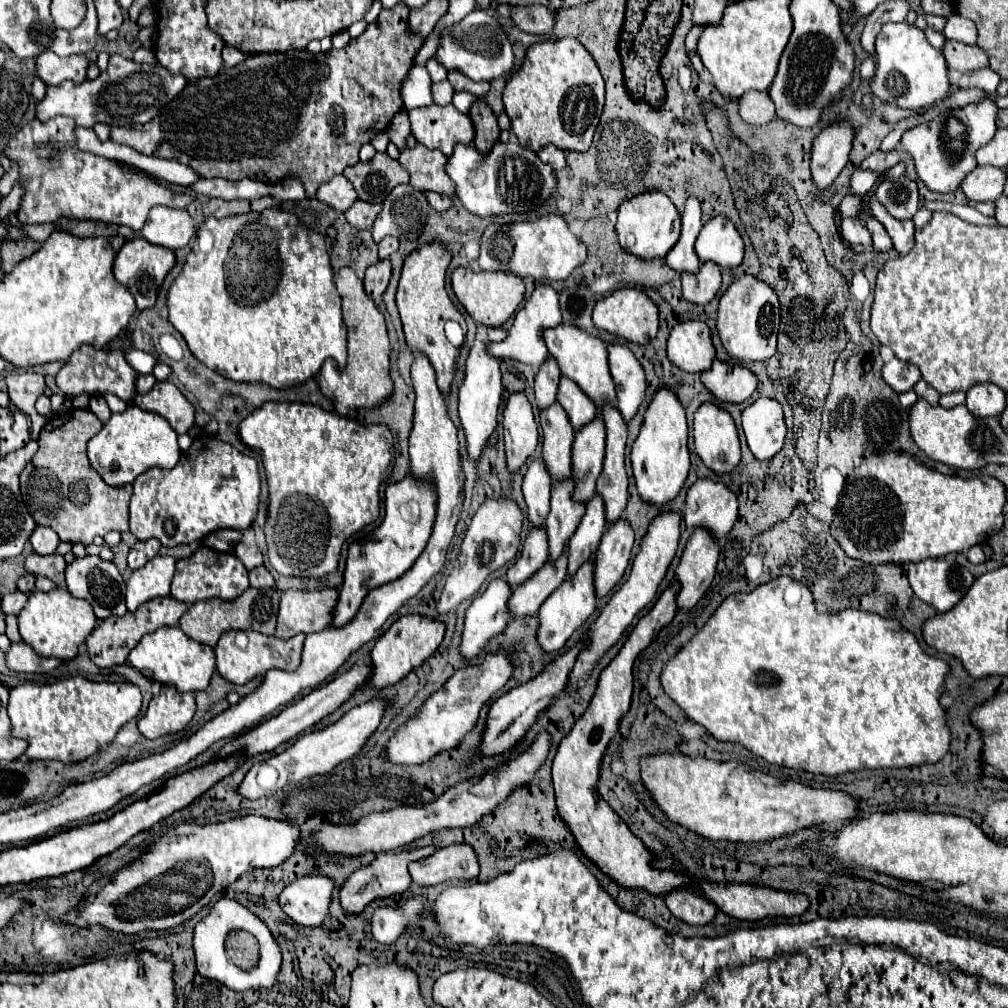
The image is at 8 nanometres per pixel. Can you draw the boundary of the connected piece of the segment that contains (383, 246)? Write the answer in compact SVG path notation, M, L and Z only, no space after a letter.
M392 236L384 238L384 240L378 244L378 248L380 248L380 260L390 258L390 256L392 256L392 254L398 250L398 246L400 246L398 238L392 238Z

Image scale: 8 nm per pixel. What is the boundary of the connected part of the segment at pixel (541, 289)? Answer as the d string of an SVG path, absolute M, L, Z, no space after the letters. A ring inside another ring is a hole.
M536 286L530 300L516 312L514 323L508 331L508 336L500 344L488 344L490 354L504 356L504 358L516 358L516 360L528 364L538 372L542 362L548 360L548 350L543 338L543 332L548 328L555 328L562 322L562 314L559 304L559 295L550 286Z

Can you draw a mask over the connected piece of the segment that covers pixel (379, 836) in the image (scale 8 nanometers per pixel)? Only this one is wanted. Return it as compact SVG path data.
M544 730L536 736L536 740L522 754L518 754L512 760L510 770L506 770L500 776L500 780L490 780L484 774L478 778L458 782L456 786L448 788L442 796L438 796L438 800L424 804L424 806L398 806L388 812L368 814L366 818L362 818L360 822L350 824L350 826L348 824L324 826L320 832L316 832L310 838L310 846L320 846L322 850L326 850L330 854L348 854L348 856L360 856L364 852L378 854L378 852L388 852L388 850L394 850L400 846L408 846L414 840L418 840L426 834L444 830L444 828L470 828L476 822L480 822L482 816L490 814L500 802L510 798L520 786L528 786L528 782L532 782L536 772L546 762L550 748L552 748L552 734L548 730Z

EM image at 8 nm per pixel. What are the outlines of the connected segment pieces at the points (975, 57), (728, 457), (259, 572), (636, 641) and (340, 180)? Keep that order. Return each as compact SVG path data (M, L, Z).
M946 40L944 44L944 56L948 60L950 70L960 70L960 72L970 72L970 70L980 70L988 66L986 54L980 52L978 46L968 46L956 40Z
M702 404L694 414L694 448L706 468L716 474L732 472L740 462L740 442L734 420L714 404Z
M258 566L256 570L250 572L250 586L254 586L254 588L274 586L274 578L272 578L272 574L264 566Z
M674 582L668 590L664 590L664 594L658 598L652 610L644 618L640 618L640 622L634 626L632 634L628 636L626 644L622 646L620 654L600 674L596 694L592 696L592 702L584 710L584 714L576 720L572 732L560 742L554 758L554 770L552 770L556 802L560 808L558 812L562 820L568 824L568 828L572 830L572 834L576 836L576 842L582 848L582 852L590 860L594 860L604 870L604 874L608 874L620 886L644 888L656 896L664 896L666 892L684 886L688 878L678 876L674 872L654 870L650 866L650 862L654 860L654 854L630 832L630 828L620 820L620 816L604 802L596 786L600 780L600 766L602 766L606 748L610 740L616 736L620 720L630 710L630 704L632 704L634 662L640 656L640 652L646 650L648 644L656 638L656 634L674 618L676 592L678 592L678 584Z
M338 174L336 178L332 178L330 182L326 182L324 186L318 188L318 194L316 194L318 200L330 204L332 208L344 212L348 210L348 206L352 206L352 202L356 200L356 190L354 186L346 180L346 176Z

